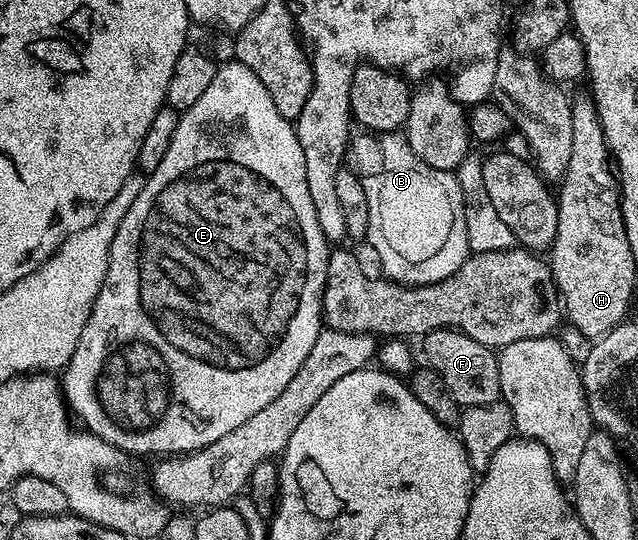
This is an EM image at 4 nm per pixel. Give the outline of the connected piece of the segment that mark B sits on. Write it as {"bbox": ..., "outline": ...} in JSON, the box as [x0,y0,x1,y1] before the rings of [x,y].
{"bbox":[348,132,472,286],"outline":[[[358,132],[348,147],[352,169],[368,196],[365,241],[376,248],[385,277],[404,286],[428,286],[444,280],[472,251],[466,231],[466,198],[453,170],[433,170],[412,152],[405,133]]]}

